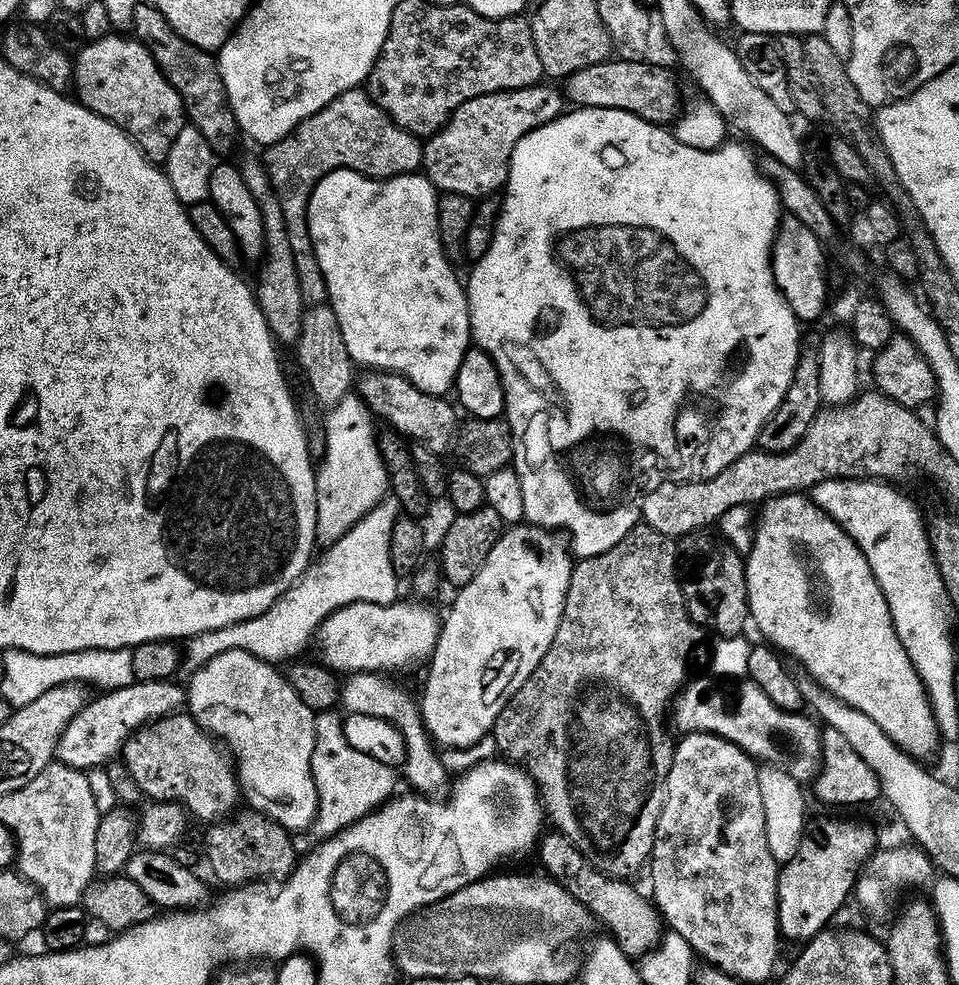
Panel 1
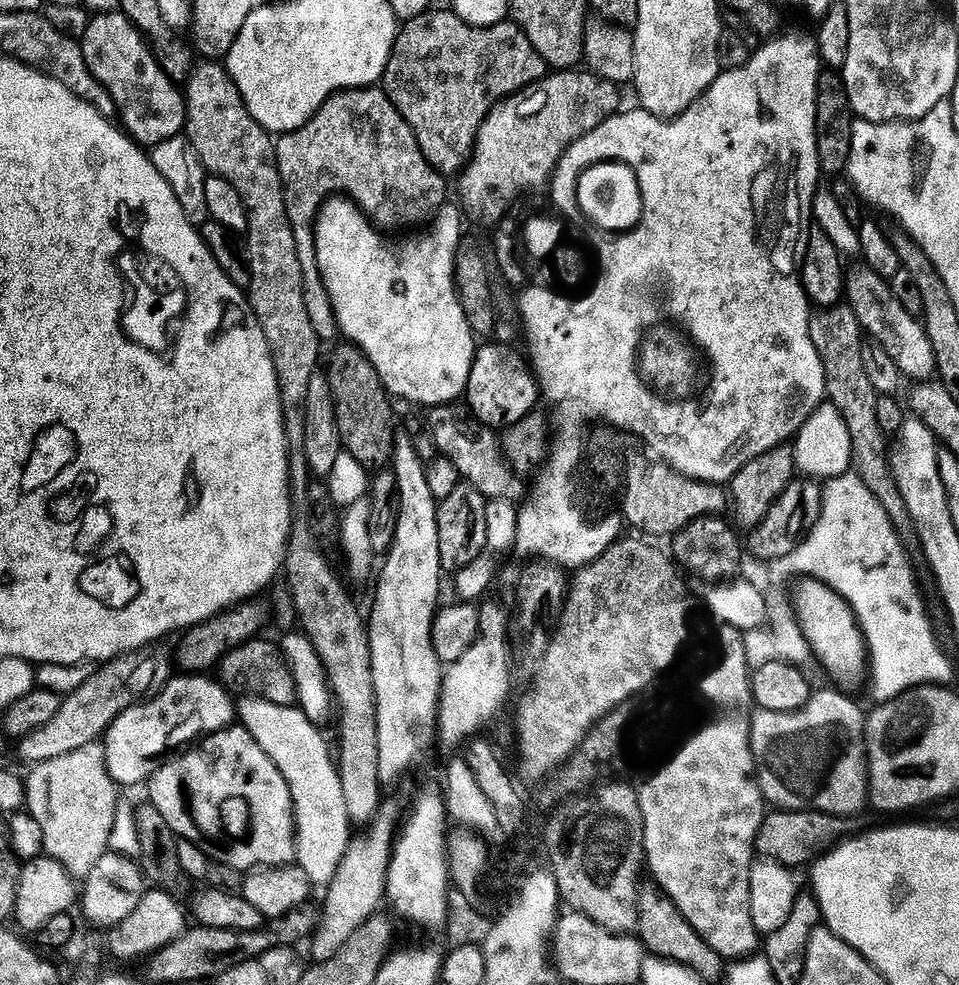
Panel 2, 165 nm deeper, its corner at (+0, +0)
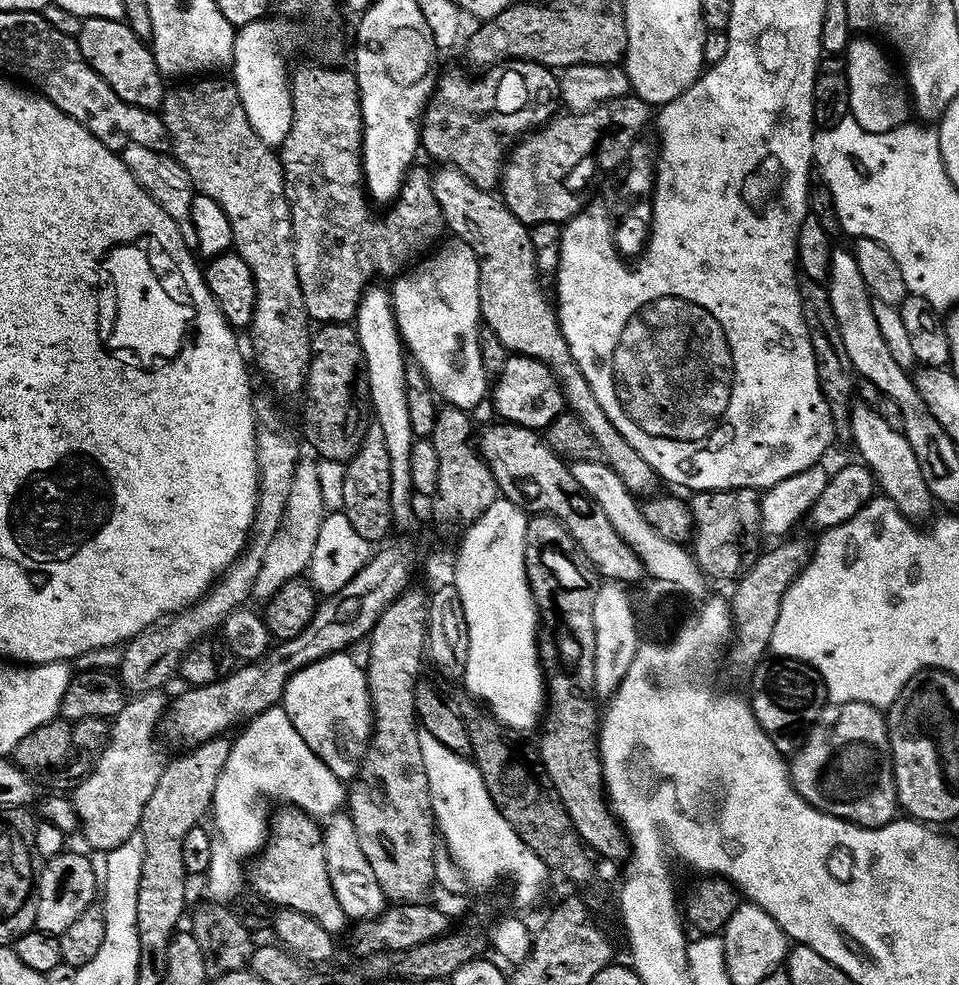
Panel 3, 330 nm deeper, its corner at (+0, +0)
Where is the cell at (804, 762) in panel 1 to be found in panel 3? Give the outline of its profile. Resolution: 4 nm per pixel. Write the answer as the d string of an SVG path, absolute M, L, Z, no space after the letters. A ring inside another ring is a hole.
M855 700L825 706L791 757L790 775L796 793L820 812L840 820L851 820L861 828L881 828L897 819L896 779L892 769L892 747L888 741L888 722L885 713L872 704Z

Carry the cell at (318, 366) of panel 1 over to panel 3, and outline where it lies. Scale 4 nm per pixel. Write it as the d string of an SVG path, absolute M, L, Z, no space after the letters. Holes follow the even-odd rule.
M312 454L301 455L294 478L290 484L290 498L286 500L286 510L282 514L282 522L270 538L270 546L266 546L266 554L262 558L262 567L258 570L258 578L254 578L252 600L267 602L286 582L303 577L309 571L311 554L318 540L319 527L326 515L322 500L322 485L318 483L319 463Z

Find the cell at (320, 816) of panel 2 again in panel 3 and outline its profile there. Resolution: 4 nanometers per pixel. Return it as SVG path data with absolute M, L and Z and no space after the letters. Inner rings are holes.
M337 814L331 817L327 824L323 829L326 868L338 904L351 921L376 919L387 908L388 901L378 885L370 862L367 862L365 854L362 853L362 846L358 846L358 834L354 834L351 816Z

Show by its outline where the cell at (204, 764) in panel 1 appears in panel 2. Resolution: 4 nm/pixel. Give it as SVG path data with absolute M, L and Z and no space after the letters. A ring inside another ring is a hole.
M233 722L227 728L220 728L188 746L181 756L174 756L157 763L156 769L148 777L146 800L157 808L166 825L179 839L193 840L215 863L217 860L232 868L278 868L295 861L296 815L292 809L290 786L266 750L258 746L243 724Z

